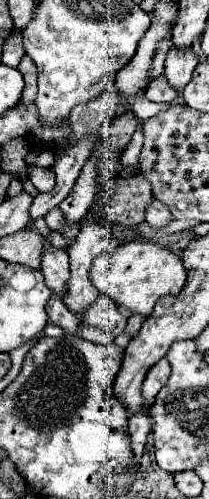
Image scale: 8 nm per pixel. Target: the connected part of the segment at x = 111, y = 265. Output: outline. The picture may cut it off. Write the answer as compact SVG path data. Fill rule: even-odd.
M133 240L115 248L115 252L103 254L93 262L91 282L103 294L109 294L119 306L129 308L131 312L149 316L155 302L165 294L181 292L187 272L181 264L181 258L173 254L167 246L161 246L151 240Z

